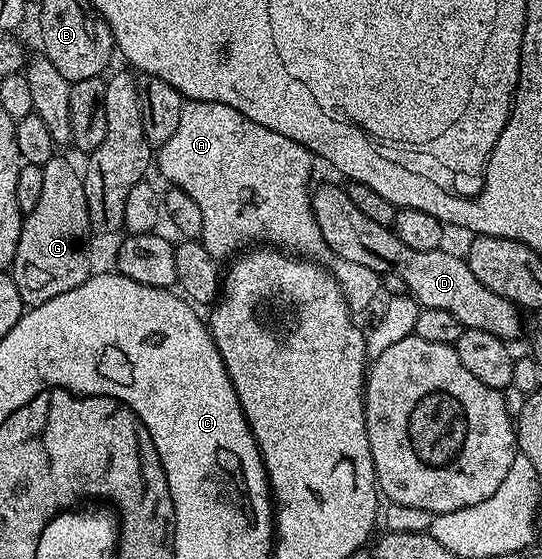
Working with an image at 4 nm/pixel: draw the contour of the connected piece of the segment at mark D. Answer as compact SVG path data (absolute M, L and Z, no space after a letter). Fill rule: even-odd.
M326 183L323 187L313 188L310 204L316 223L320 225L320 233L330 246L331 256L353 261L355 265L374 267L378 263L387 263L389 270L403 278L408 295L417 300L419 308L431 307L442 309L456 317L463 328L484 329L484 333L492 333L507 341L522 331L520 309L512 301L500 297L500 293L492 293L488 285L484 285L476 273L467 265L461 254L453 255L447 249L437 251L421 251L408 249L398 234L389 227L376 225L356 205L352 205L352 197L348 197L345 186L337 187L334 183Z

